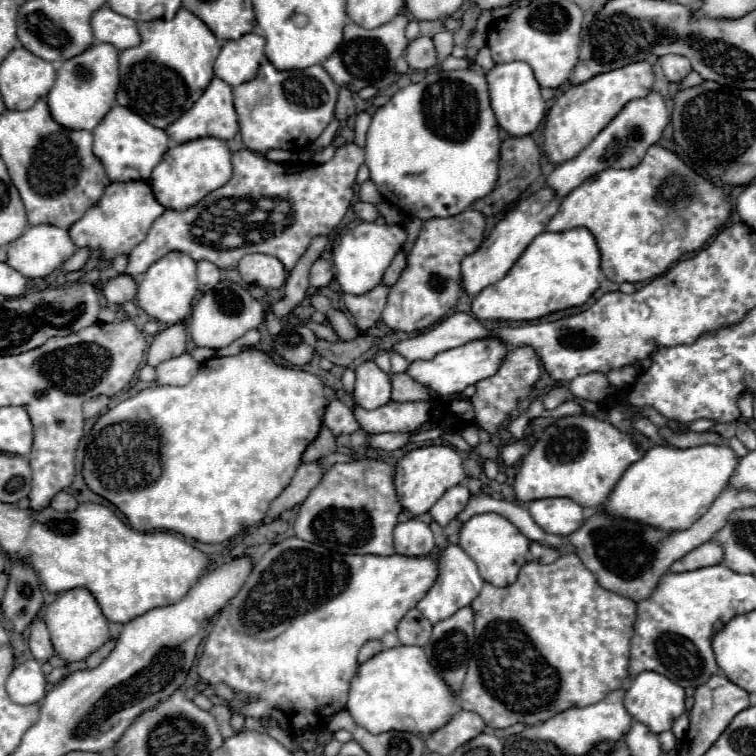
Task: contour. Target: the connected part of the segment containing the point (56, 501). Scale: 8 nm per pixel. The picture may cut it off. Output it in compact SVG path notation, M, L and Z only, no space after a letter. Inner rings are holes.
M59 492L55 498L53 498L53 502L51 502L51 508L55 508L55 510L59 510L59 512L69 512L69 510L75 510L75 506L77 506L77 500L69 494L69 492Z

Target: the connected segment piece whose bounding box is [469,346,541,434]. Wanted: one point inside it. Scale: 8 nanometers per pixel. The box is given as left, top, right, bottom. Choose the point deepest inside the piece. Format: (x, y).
(496, 397)

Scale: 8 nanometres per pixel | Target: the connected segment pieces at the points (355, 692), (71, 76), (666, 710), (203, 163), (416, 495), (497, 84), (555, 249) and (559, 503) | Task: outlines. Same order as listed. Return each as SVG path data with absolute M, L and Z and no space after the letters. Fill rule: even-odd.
M397 646L363 662L351 678L347 710L353 720L371 734L389 730L429 734L441 728L457 710L457 698L429 664L423 648Z
M93 44L85 54L65 60L57 70L57 80L47 94L49 110L55 122L71 130L93 130L103 116L113 108L119 88L119 64L117 48L111 44Z
M641 672L625 694L625 708L635 720L649 726L649 730L653 730L655 734L661 734L665 730L671 730L673 722L685 712L685 690L663 674Z
M199 138L179 146L173 146L165 152L163 160L155 166L149 184L153 188L155 198L169 210L187 210L205 198L205 194L221 188L229 182L233 172L231 166L231 150L225 140L219 138Z
M427 446L411 450L397 462L395 470L395 490L399 504L413 516L425 514L449 488L459 484L465 476L467 474L463 468L463 460L451 446Z
M507 62L507 64L495 64L489 72L485 72L487 86L489 86L489 98L491 106L497 118L497 124L511 136L521 138L525 134L531 134L537 130L545 116L545 100L541 98L541 88L533 76L533 70L525 62Z
M587 228L567 232L541 232L513 264L509 274L497 284L487 286L473 298L473 314L483 322L531 322L551 312L583 306L599 288L599 248Z
M545 498L527 504L531 518L549 534L569 536L583 522L583 508L569 498Z

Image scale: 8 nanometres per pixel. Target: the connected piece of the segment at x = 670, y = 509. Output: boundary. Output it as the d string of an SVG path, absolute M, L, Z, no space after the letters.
M705 444L687 450L653 446L639 462L625 470L601 510L667 532L687 530L725 490L735 466L737 456L729 446Z

